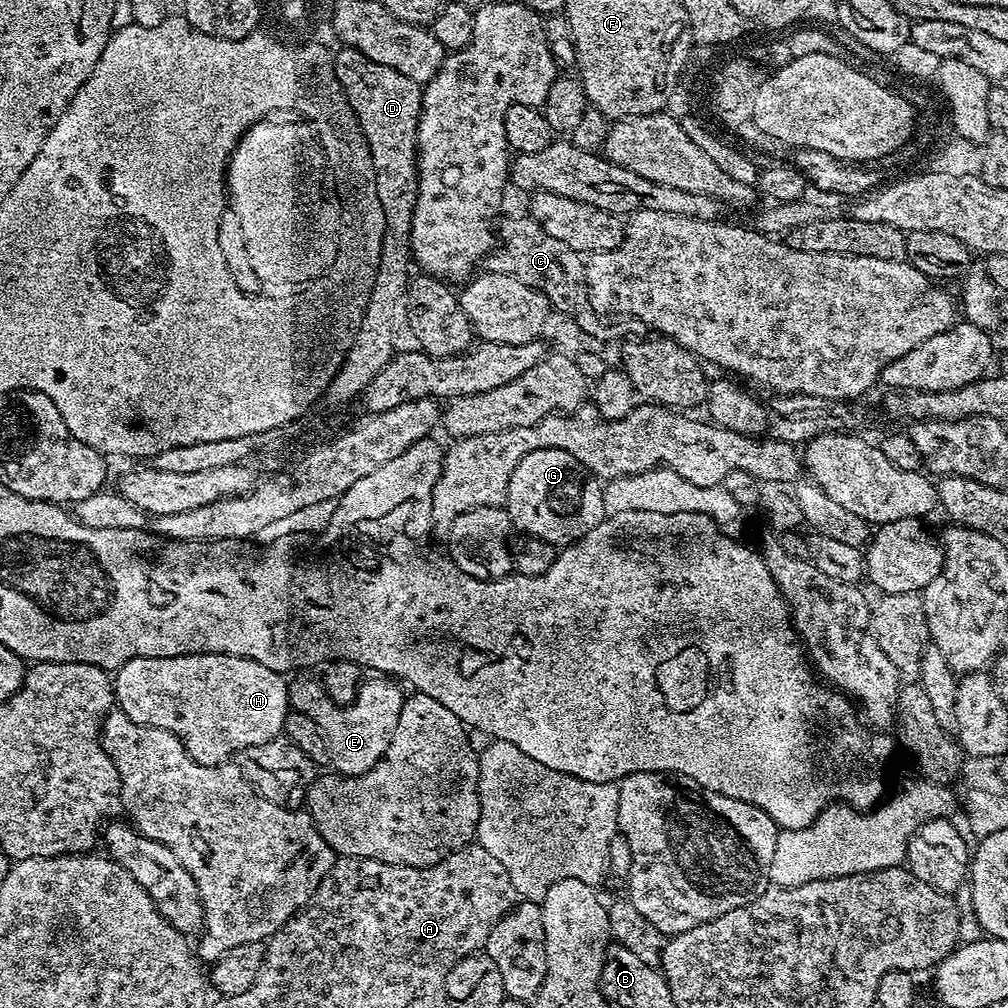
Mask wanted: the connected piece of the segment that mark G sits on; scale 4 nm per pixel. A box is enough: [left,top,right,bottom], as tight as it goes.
[506,448,606,546]

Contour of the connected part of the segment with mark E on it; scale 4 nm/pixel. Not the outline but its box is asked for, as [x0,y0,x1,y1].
[288,674,405,776]

